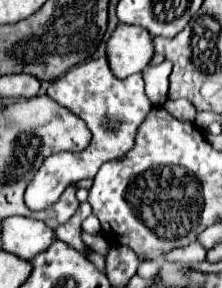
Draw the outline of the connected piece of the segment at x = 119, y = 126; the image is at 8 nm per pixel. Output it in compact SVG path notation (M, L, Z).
M105 57L89 59L75 65L47 87L47 95L59 105L71 109L77 117L81 117L93 133L93 139L89 147L79 153L57 153L45 159L41 171L37 171L25 191L25 205L31 211L43 211L51 207L69 185L81 179L93 179L103 163L125 155L125 151L133 147L133 135L141 119L145 119L145 115L153 109L153 103L145 95L145 83L141 73L117 79L109 71Z

